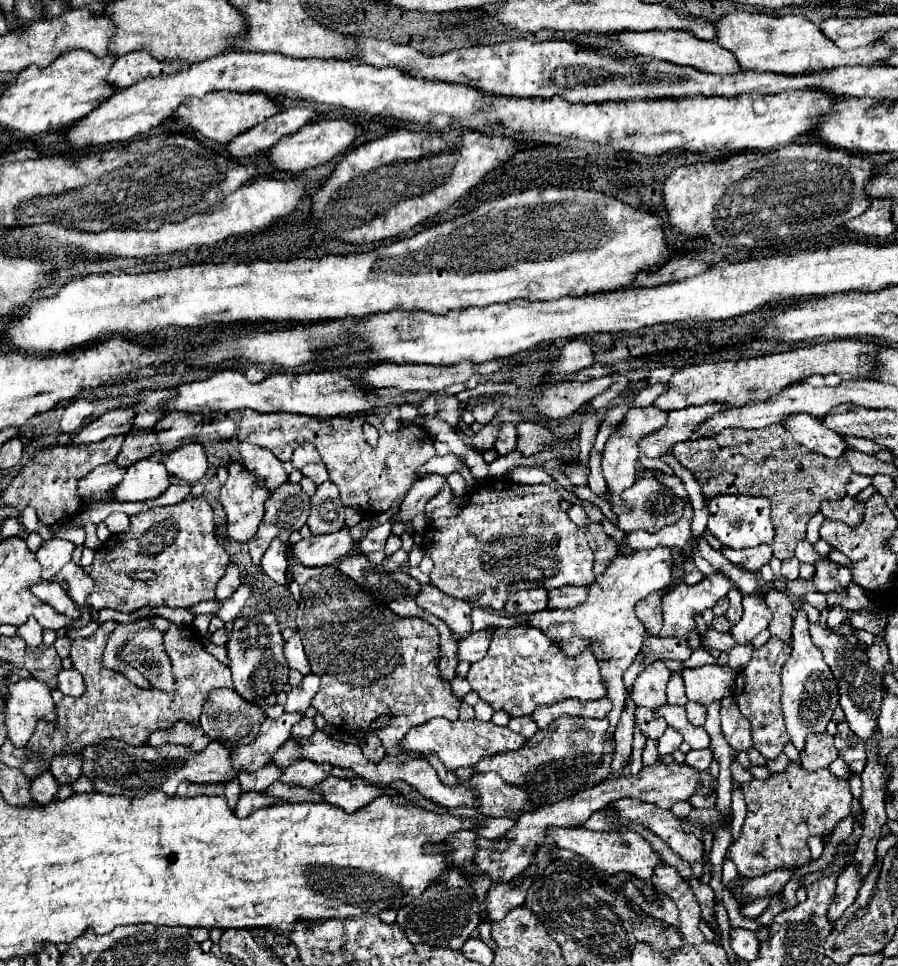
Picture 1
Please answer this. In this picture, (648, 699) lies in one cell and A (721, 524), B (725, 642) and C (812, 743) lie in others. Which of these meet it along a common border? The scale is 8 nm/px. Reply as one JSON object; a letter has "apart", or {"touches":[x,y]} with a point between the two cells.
{"A":"apart","B":"apart","C":"apart"}

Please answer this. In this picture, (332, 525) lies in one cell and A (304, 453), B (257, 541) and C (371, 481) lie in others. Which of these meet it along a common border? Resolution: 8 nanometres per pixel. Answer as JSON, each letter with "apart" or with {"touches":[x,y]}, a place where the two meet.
{"A":"apart","B":{"touches":[309,510]},"C":{"touches":[338,492]}}

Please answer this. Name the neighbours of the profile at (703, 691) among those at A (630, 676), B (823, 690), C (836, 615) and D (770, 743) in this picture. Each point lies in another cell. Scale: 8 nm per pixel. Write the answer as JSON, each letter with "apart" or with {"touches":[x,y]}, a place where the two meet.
{"A":"apart","B":"apart","C":"apart","D":{"touches":[733,684]}}

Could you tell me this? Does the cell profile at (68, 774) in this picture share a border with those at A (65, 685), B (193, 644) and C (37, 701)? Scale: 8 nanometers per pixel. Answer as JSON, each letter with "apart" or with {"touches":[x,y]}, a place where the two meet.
{"A":"apart","B":{"touches":[65,754]},"C":"apart"}

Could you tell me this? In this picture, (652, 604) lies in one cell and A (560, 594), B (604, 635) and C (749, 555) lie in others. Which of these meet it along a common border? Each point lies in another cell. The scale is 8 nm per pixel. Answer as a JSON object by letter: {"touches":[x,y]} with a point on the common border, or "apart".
{"A":"apart","B":{"touches":[643,599]},"C":"apart"}

